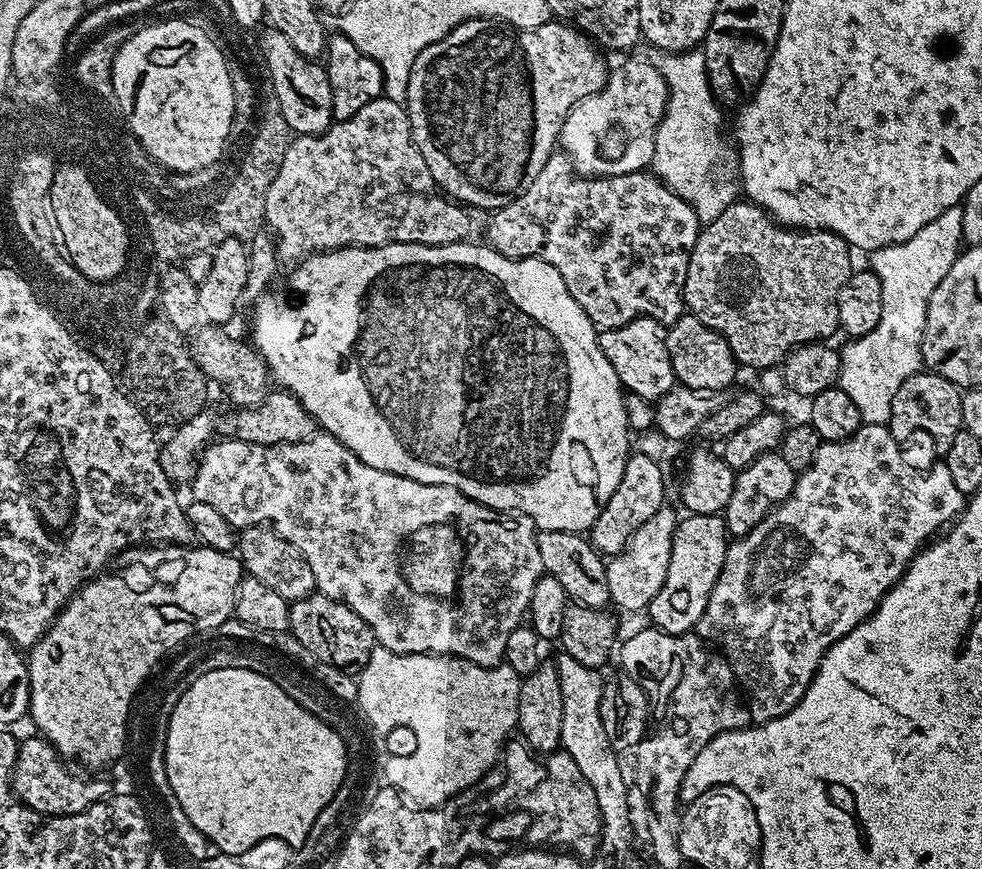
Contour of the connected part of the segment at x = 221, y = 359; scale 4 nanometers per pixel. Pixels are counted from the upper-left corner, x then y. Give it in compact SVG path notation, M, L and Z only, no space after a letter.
M204 324L189 341L188 347L192 358L203 372L207 381L213 385L220 384L226 388L226 396L236 408L256 408L267 401L272 384L268 364L249 342L240 342L230 336L227 329L219 325Z

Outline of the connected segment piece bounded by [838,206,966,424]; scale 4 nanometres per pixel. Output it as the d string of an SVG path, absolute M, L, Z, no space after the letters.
M963 207L946 210L934 222L930 222L914 238L893 248L879 248L871 253L871 271L882 282L882 318L870 334L848 342L840 353L839 387L850 394L854 406L858 406L861 421L866 424L887 424L890 406L894 406L894 394L906 378L921 371L920 347L926 326L928 303L942 278L954 266L962 251L960 239L966 235Z

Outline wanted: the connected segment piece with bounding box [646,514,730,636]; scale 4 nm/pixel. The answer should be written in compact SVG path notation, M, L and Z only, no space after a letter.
M685 515L677 523L673 535L673 550L670 552L669 570L666 580L653 602L646 609L652 615L651 623L664 632L675 636L691 633L702 618L710 594L722 574L724 559L728 553L730 537L728 527L724 525L723 515L693 516Z

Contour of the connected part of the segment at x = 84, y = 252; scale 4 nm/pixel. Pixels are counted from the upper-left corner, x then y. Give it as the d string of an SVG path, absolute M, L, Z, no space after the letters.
M58 168L52 176L55 185L54 218L57 220L60 238L66 244L68 256L74 266L86 279L99 282L111 282L120 273L120 264L124 261L125 239L120 221L108 212L108 208L97 200L91 185L84 180L83 173L68 168Z

